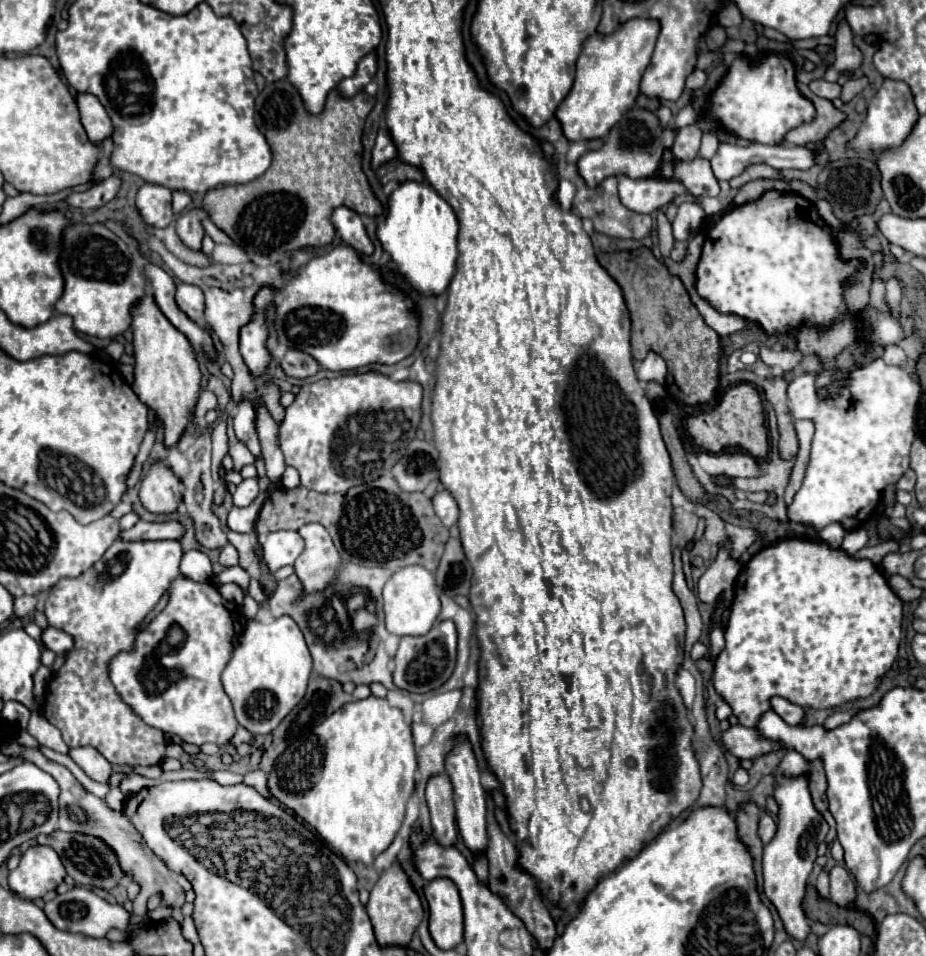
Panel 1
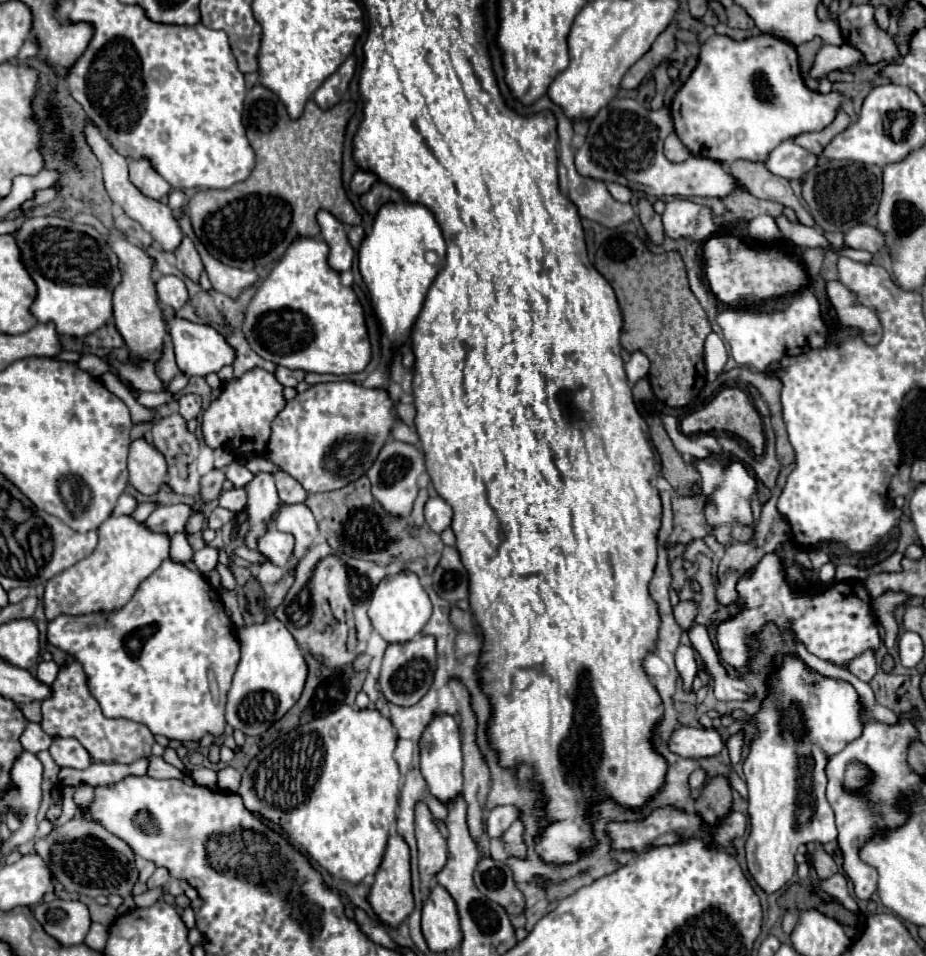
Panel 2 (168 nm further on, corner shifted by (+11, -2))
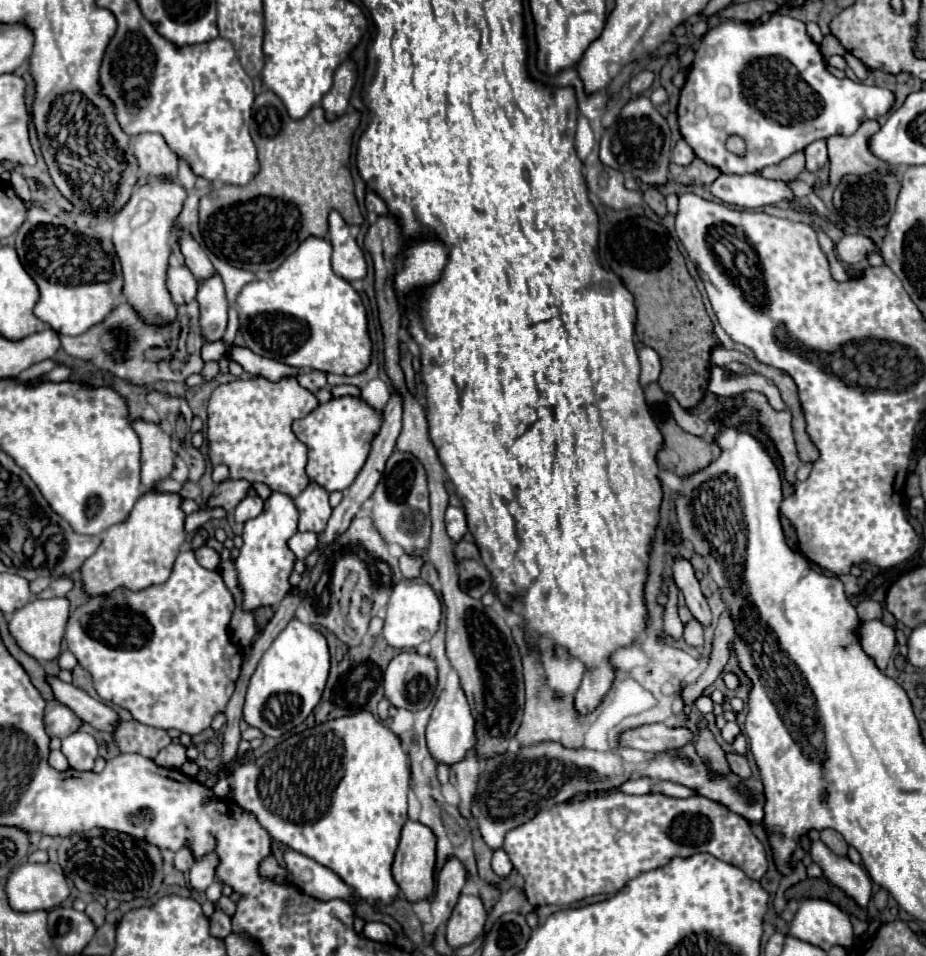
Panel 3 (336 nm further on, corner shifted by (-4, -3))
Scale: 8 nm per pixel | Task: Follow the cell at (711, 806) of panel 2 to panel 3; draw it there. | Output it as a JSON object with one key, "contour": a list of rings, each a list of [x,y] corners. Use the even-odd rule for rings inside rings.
{"contour":[[[700,722],[698,724],[698,736],[696,736],[696,752],[698,756],[708,764],[712,766],[712,770],[716,772],[722,772],[722,774],[728,774],[730,768],[728,768],[728,762],[726,762],[726,756],[724,756],[724,750],[720,748],[720,744],[716,742],[714,734],[708,730],[706,722]]]}

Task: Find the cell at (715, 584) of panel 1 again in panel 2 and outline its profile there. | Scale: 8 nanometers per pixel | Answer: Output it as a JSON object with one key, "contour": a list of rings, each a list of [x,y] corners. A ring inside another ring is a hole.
{"contour":[[[695,599],[681,601],[681,603],[673,609],[673,613],[675,613],[675,619],[677,619],[677,623],[681,625],[681,629],[687,631],[687,629],[691,627],[691,623],[695,621],[697,613],[699,613],[699,605],[697,605]]]}

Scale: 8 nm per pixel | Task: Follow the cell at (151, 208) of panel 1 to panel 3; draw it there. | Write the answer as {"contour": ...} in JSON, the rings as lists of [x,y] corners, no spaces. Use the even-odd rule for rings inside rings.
{"contour":[[[138,134],[132,138],[134,156],[138,158],[140,170],[146,176],[168,176],[176,180],[178,156],[168,148],[166,140],[160,134]]]}

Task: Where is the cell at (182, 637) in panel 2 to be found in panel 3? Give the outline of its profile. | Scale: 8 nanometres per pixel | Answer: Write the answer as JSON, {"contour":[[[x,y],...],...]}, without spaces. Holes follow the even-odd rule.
{"contour":[[[182,550],[178,554],[176,562],[174,562],[170,578],[164,584],[150,586],[150,588],[144,588],[144,590],[138,590],[138,592],[128,590],[128,588],[116,588],[108,596],[94,596],[86,604],[78,606],[70,614],[70,620],[68,620],[68,626],[66,626],[66,644],[68,644],[68,650],[78,658],[78,664],[92,676],[92,684],[94,684],[94,688],[96,688],[96,692],[98,692],[98,696],[102,700],[112,702],[112,704],[116,704],[120,708],[126,708],[138,722],[142,722],[146,726],[154,726],[154,728],[162,728],[162,730],[176,728],[180,732],[186,732],[190,736],[194,736],[194,734],[198,734],[198,732],[202,732],[204,728],[210,726],[210,722],[212,722],[216,712],[222,712],[226,708],[226,704],[228,704],[228,700],[230,700],[230,696],[234,692],[236,680],[240,676],[242,652],[240,652],[238,646],[232,644],[230,634],[228,634],[228,624],[230,624],[232,610],[234,610],[234,596],[226,588],[226,584],[222,582],[222,576],[216,570],[202,568],[196,562],[192,550]]]}

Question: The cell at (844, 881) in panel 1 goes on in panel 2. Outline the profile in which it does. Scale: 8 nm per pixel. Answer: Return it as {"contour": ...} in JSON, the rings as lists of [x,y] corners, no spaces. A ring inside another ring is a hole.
{"contour":[[[817,845],[817,855],[815,855],[815,871],[817,871],[817,877],[821,881],[833,877],[835,873],[839,873],[839,867],[835,865],[835,861],[823,851],[821,845]]]}

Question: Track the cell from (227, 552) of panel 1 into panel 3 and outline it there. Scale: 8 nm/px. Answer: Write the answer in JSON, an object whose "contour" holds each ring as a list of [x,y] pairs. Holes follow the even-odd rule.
{"contour":[[[202,546],[202,548],[194,550],[194,554],[196,554],[196,560],[198,560],[200,566],[204,566],[204,568],[208,568],[208,570],[216,570],[216,568],[218,568],[220,554],[218,554],[216,550],[212,550],[212,548],[208,548],[208,546]]]}

